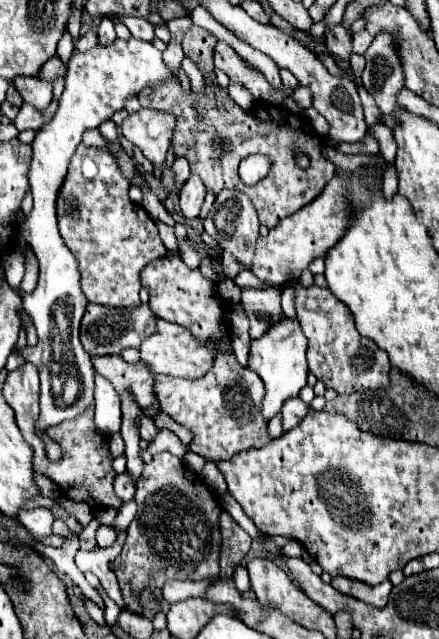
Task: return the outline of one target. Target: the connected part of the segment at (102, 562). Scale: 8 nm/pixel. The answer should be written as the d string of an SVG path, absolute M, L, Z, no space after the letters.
M127 531L117 533L117 539L114 545L108 547L108 549L92 549L92 551L78 551L78 553L76 553L76 565L78 565L78 569L80 569L82 573L86 573L86 571L94 573L94 575L100 579L102 587L106 589L108 597L110 597L120 609L124 609L124 597L122 597L120 587L118 587L116 575L114 575L114 573L110 571L110 567L108 567L108 561L114 559L114 557L120 553L126 536Z

